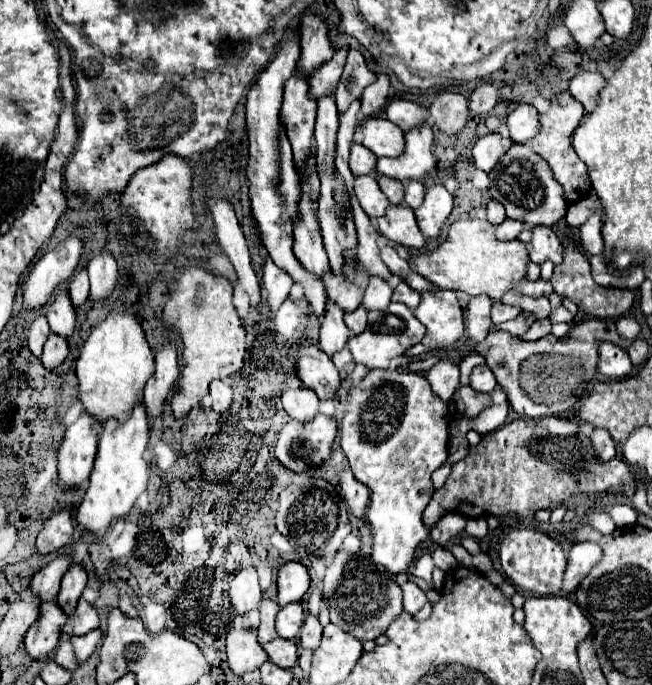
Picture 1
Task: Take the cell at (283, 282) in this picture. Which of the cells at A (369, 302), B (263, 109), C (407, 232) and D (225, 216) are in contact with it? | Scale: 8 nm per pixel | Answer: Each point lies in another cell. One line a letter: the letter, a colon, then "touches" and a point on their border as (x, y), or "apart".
A: apart
B: touches (280, 267)
C: apart
D: touches (260, 283)

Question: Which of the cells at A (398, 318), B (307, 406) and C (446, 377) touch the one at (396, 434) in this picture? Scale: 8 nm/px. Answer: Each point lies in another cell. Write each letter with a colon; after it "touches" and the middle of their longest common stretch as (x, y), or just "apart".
A: touches (379, 368)
B: apart
C: touches (433, 391)

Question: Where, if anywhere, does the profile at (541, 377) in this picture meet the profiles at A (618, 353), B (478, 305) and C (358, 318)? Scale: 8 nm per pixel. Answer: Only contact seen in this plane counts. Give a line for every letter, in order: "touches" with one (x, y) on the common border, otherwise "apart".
A: touches (597, 354)
B: touches (483, 339)
C: apart

